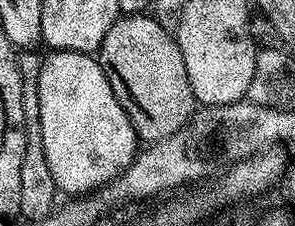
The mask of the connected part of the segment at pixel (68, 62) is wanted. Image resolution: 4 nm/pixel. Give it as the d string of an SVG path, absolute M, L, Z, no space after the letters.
M58 50L46 54L39 66L45 162L60 193L79 198L116 180L135 161L137 137L94 55Z

